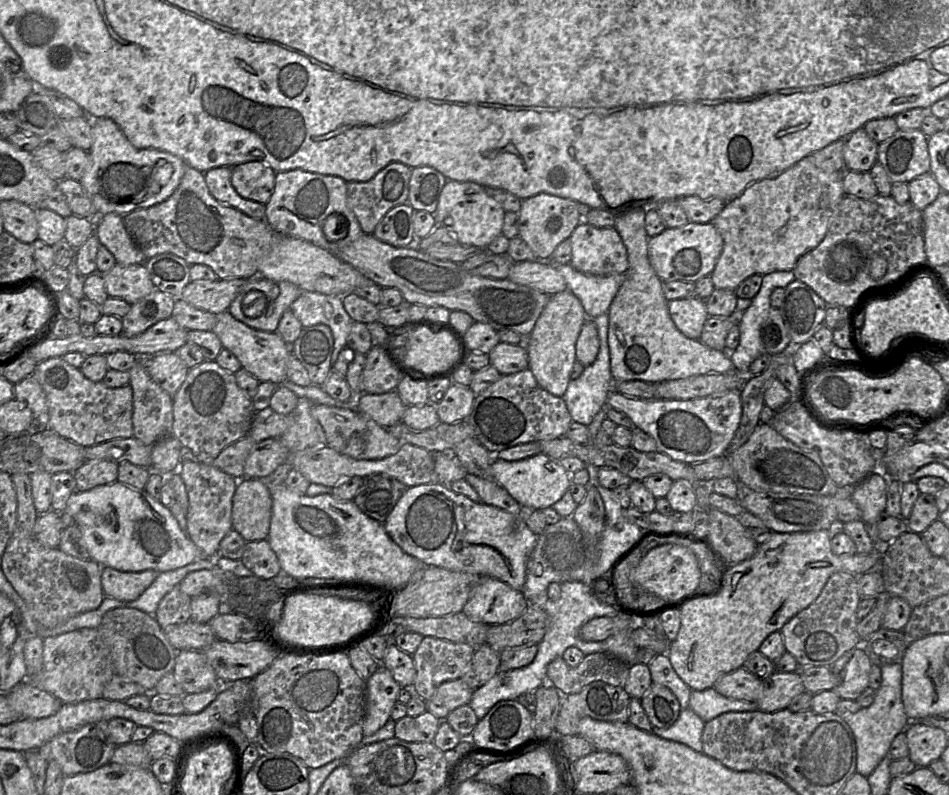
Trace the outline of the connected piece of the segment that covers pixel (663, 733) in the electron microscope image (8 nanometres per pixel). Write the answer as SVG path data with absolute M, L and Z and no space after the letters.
M690 707L681 710L676 722L667 729L652 728L651 733L688 746L696 752L703 752L702 734L705 722Z

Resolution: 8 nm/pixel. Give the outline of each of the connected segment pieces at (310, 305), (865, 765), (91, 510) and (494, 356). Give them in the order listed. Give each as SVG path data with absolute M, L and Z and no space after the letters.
M303 292L290 306L302 327L323 324L330 328L334 348L330 358L332 371L339 353L346 348L346 340L353 320L343 307L342 297L317 292Z
M902 664L884 665L881 672L882 682L876 691L874 702L856 713L840 715L853 732L857 750L856 772L864 777L868 777L888 755L894 738L911 723L902 702Z
M115 481L99 485L88 491L74 491L63 512L72 517L79 527L90 559L102 567L111 567L123 572L155 570L158 573L184 567L199 559L208 558L184 532L168 507L154 499L144 489L137 489Z
M500 342L489 353L490 365L501 375L514 374L528 368L528 352L524 343L508 344Z

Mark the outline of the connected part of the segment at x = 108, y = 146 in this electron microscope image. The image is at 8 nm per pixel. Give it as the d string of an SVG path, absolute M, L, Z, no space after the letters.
M92 119L92 145L88 150L85 172L79 182L92 201L96 215L113 212L124 216L136 209L148 208L165 201L179 186L187 167L182 159L169 152L133 146L112 119Z

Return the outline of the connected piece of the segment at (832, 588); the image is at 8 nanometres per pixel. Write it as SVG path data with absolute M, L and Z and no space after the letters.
M846 572L833 574L817 599L781 628L785 650L795 657L799 667L830 667L846 652L862 644L856 630L859 622L856 612L861 600L857 578Z

